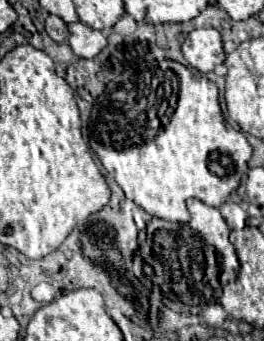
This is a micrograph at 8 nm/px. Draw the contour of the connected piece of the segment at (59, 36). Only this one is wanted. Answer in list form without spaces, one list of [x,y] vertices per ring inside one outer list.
[[[47,16],[45,20],[45,30],[47,34],[55,40],[55,42],[65,42],[69,32],[67,32],[67,24],[59,18],[59,16]]]

